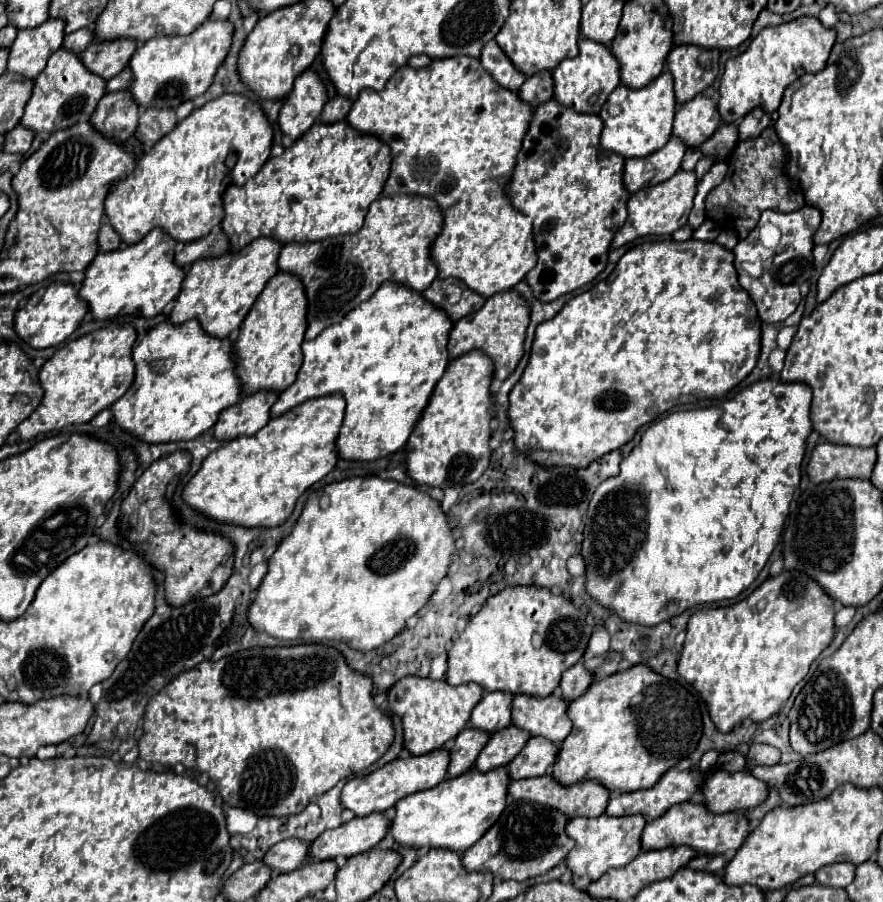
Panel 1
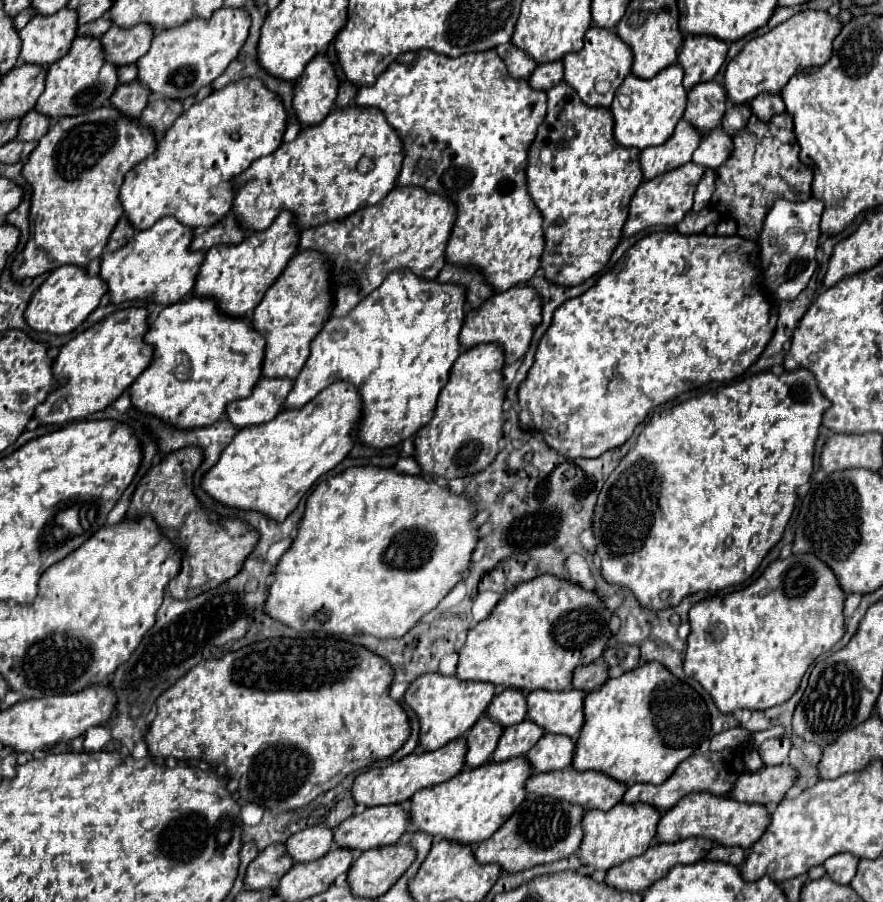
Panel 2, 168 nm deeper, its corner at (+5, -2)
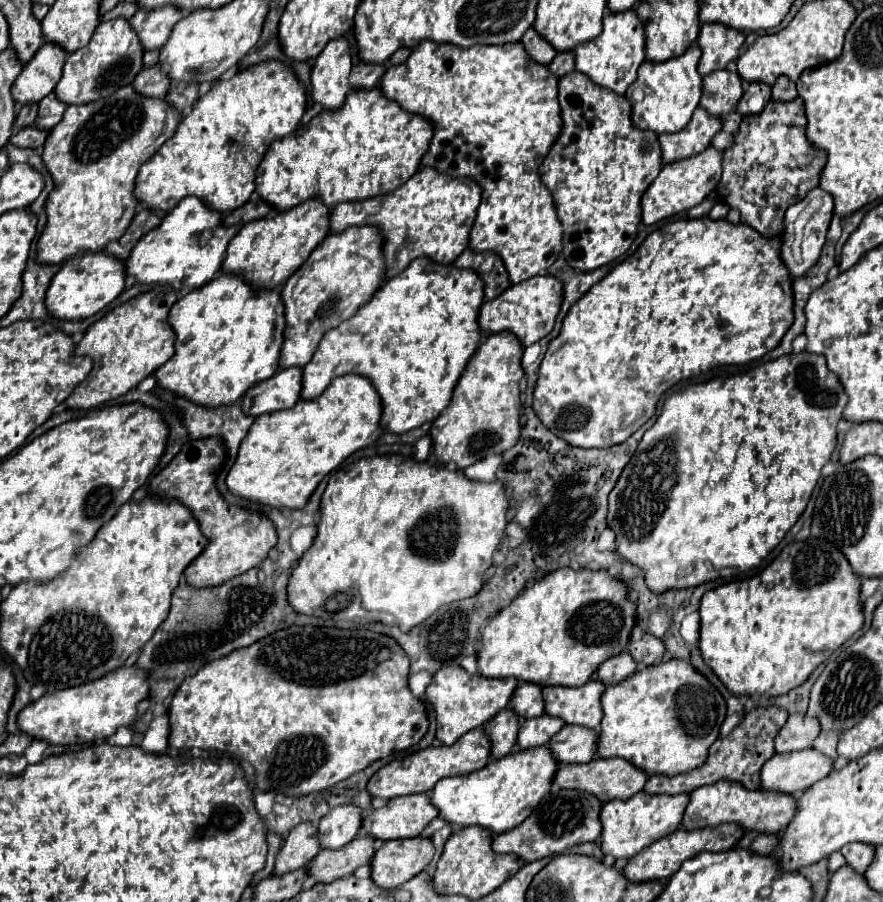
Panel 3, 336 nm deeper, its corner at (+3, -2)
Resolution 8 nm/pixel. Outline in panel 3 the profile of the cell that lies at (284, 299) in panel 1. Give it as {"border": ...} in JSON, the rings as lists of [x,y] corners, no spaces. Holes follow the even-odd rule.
{"border":[[[363,225],[363,227],[349,227],[341,233],[331,233],[325,237],[325,241],[311,253],[311,257],[287,279],[281,295],[285,303],[285,343],[281,349],[281,367],[303,367],[311,361],[313,353],[317,351],[317,345],[321,337],[343,323],[345,319],[353,317],[359,307],[363,307],[375,291],[381,289],[381,285],[387,281],[387,265],[383,257],[383,235],[375,225]]]}

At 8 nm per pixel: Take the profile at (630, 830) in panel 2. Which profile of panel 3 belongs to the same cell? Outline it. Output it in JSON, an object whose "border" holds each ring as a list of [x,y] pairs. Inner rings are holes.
{"border":[[[639,791],[633,795],[629,801],[609,801],[601,809],[601,823],[603,823],[603,833],[601,833],[601,847],[603,853],[611,853],[615,859],[621,857],[633,857],[657,839],[673,833],[679,829],[683,821],[685,807],[689,803],[689,795],[677,795],[677,797],[657,797],[649,795],[645,791]]]}

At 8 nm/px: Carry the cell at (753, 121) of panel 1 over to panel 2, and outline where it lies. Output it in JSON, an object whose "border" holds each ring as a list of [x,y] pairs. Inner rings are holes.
{"border":[[[765,93],[765,95],[759,95],[759,97],[755,97],[751,101],[751,111],[753,111],[753,115],[759,121],[769,123],[775,115],[785,111],[785,105],[783,105],[781,95],[769,95],[769,93]]]}

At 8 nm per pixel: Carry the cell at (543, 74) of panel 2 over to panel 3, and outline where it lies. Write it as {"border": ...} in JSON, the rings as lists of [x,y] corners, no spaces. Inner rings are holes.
{"border":[[[563,51],[557,53],[557,57],[549,63],[549,71],[555,73],[557,77],[563,77],[575,69],[575,53],[573,51]]]}

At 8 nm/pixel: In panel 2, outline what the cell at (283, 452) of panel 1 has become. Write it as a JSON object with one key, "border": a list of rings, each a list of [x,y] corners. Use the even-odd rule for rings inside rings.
{"border":[[[337,381],[301,409],[285,409],[269,423],[239,429],[219,461],[203,475],[201,489],[225,507],[257,511],[281,523],[309,487],[351,451],[351,431],[359,413],[361,401],[355,387]]]}

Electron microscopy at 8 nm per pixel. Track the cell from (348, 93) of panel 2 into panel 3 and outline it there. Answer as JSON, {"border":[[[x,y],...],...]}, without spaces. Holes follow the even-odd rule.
{"border":[[[357,63],[351,71],[351,87],[353,89],[361,89],[363,87],[373,87],[379,83],[379,79],[383,77],[383,73],[387,71],[385,65],[377,65],[377,63]]]}

